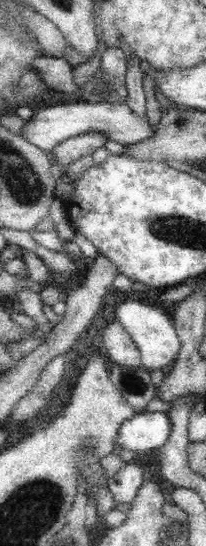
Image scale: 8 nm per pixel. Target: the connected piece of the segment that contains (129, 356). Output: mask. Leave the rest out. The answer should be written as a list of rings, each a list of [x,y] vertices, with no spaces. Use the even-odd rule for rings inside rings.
[[[115,319],[107,324],[102,334],[102,340],[111,362],[120,366],[141,368],[139,348],[120,324],[120,321]]]

